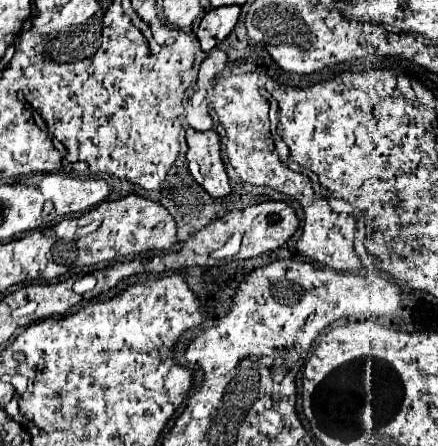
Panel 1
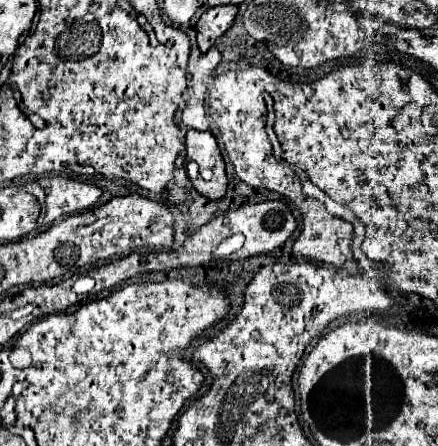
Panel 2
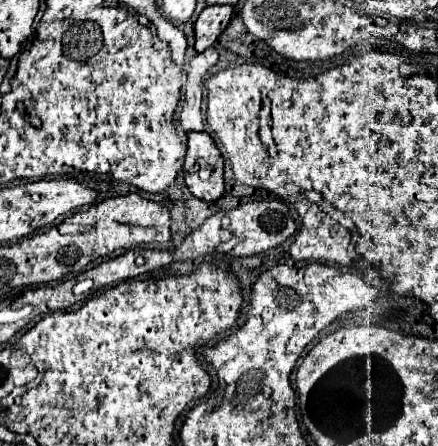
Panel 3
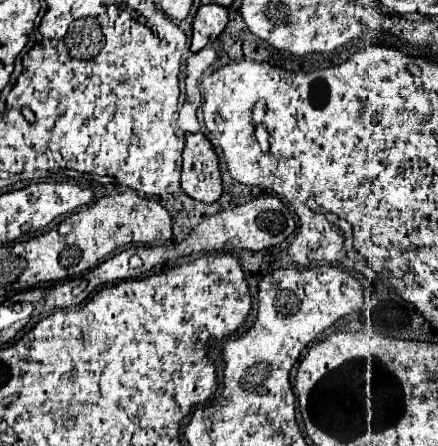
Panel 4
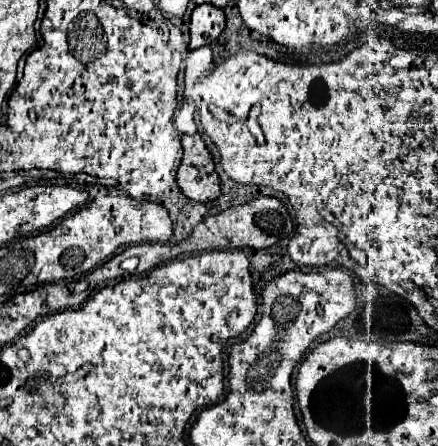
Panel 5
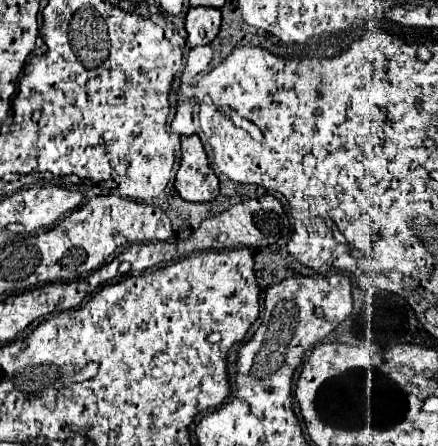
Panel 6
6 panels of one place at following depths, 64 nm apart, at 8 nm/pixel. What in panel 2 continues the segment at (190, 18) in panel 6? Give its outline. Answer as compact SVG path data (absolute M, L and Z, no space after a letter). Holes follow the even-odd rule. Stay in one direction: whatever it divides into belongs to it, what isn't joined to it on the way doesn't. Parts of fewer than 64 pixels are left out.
M214 6L200 16L196 24L196 32L198 32L198 46L202 54L208 52L216 42L216 38L220 38L234 24L236 12L238 6Z

